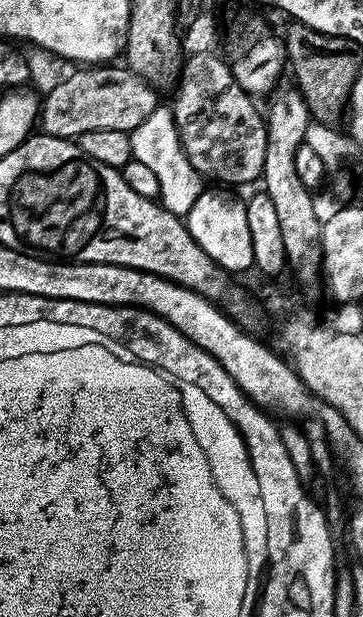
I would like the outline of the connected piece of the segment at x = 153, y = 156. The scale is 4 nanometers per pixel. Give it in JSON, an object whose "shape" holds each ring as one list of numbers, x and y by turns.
{"shape":[[158,106,154,110,157,116,151,113,153,120,147,118,134,129,129,136,129,146,132,159,143,162,149,166,159,180,161,192,159,203,161,207,167,209,171,214,182,218,188,217,189,211,193,209,193,204,197,201,193,192,189,192,189,184,193,184,193,178,199,174,189,161,188,154,185,153,184,146,181,145,181,133,173,134,177,128,169,128,169,121,173,119,173,114,165,116,165,106]]}

